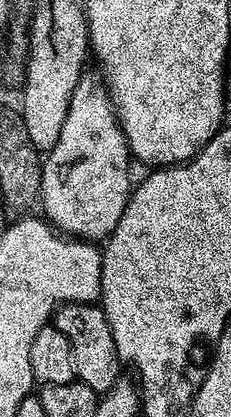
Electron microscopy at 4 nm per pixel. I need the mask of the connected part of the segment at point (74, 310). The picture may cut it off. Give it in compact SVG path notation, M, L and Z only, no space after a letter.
M68 302L57 309L54 325L69 341L73 372L78 381L94 388L98 396L103 396L107 390L114 388L116 382L121 381L122 363L118 356L118 348L114 348L114 332L99 305L90 302Z

